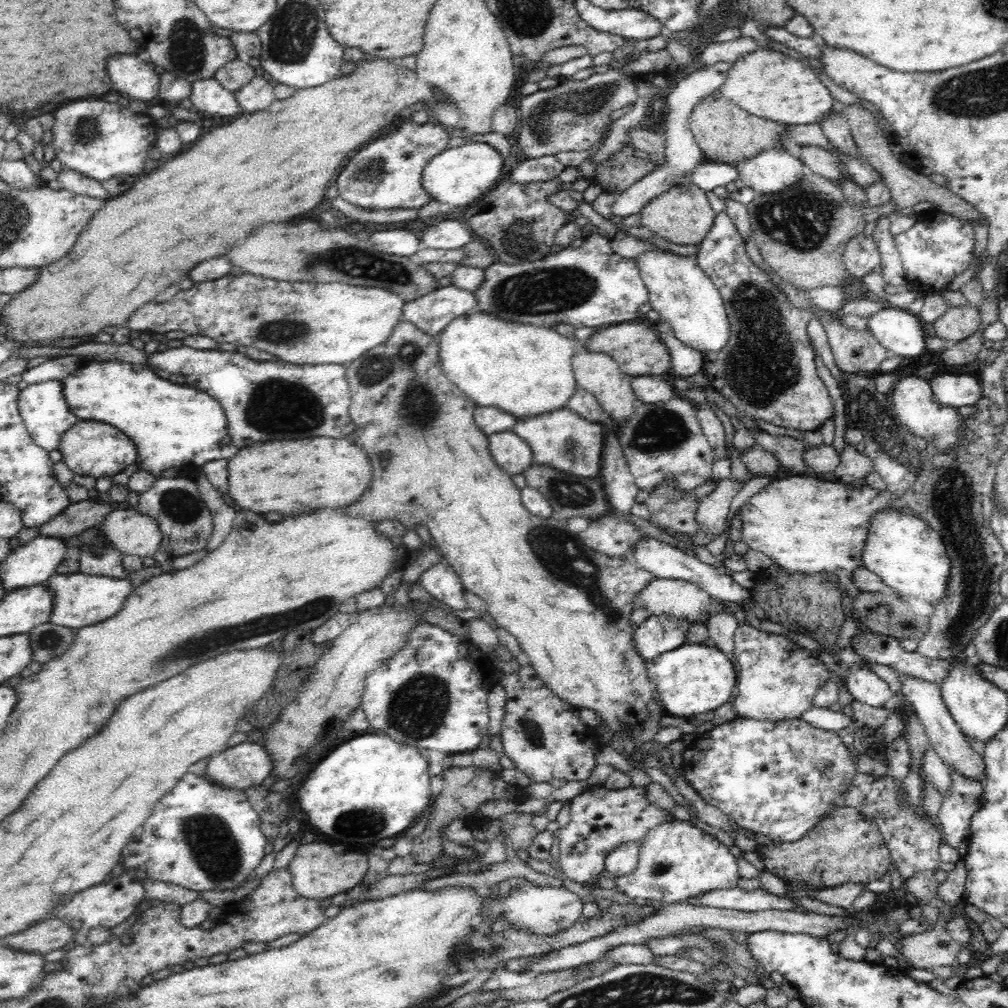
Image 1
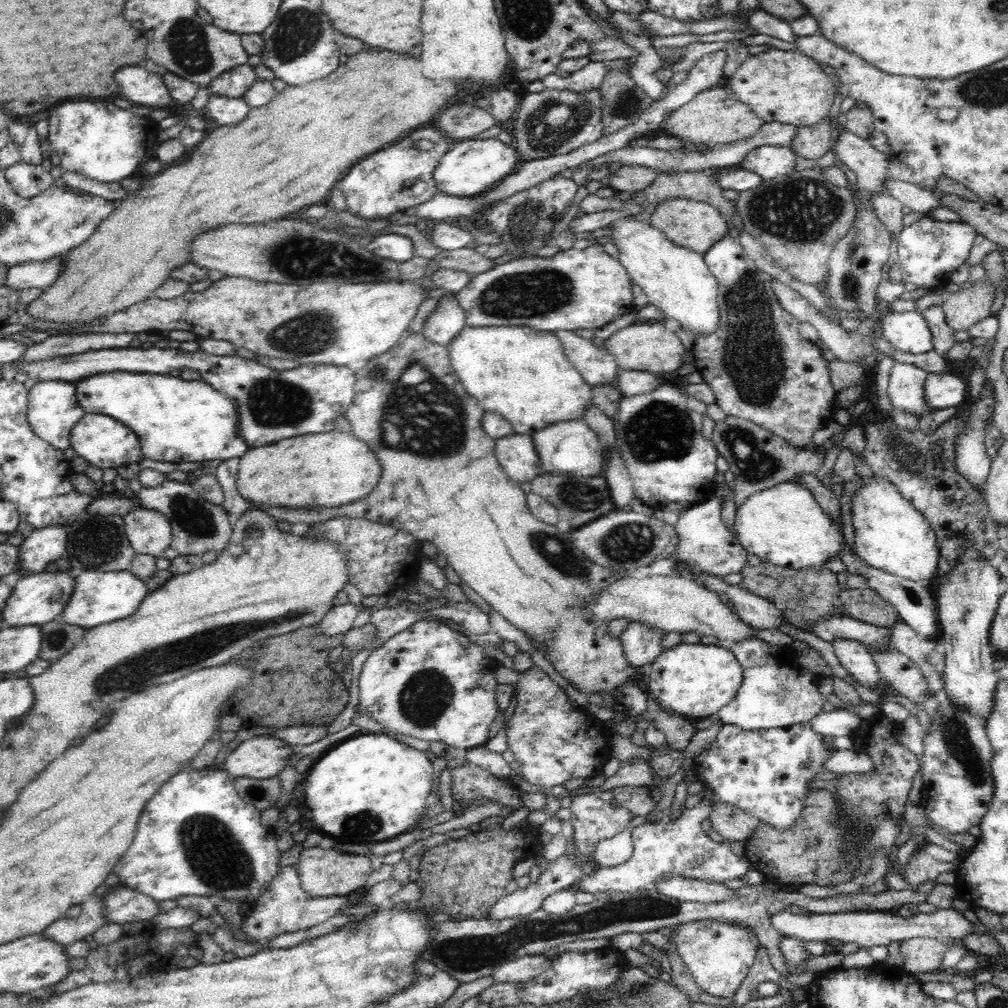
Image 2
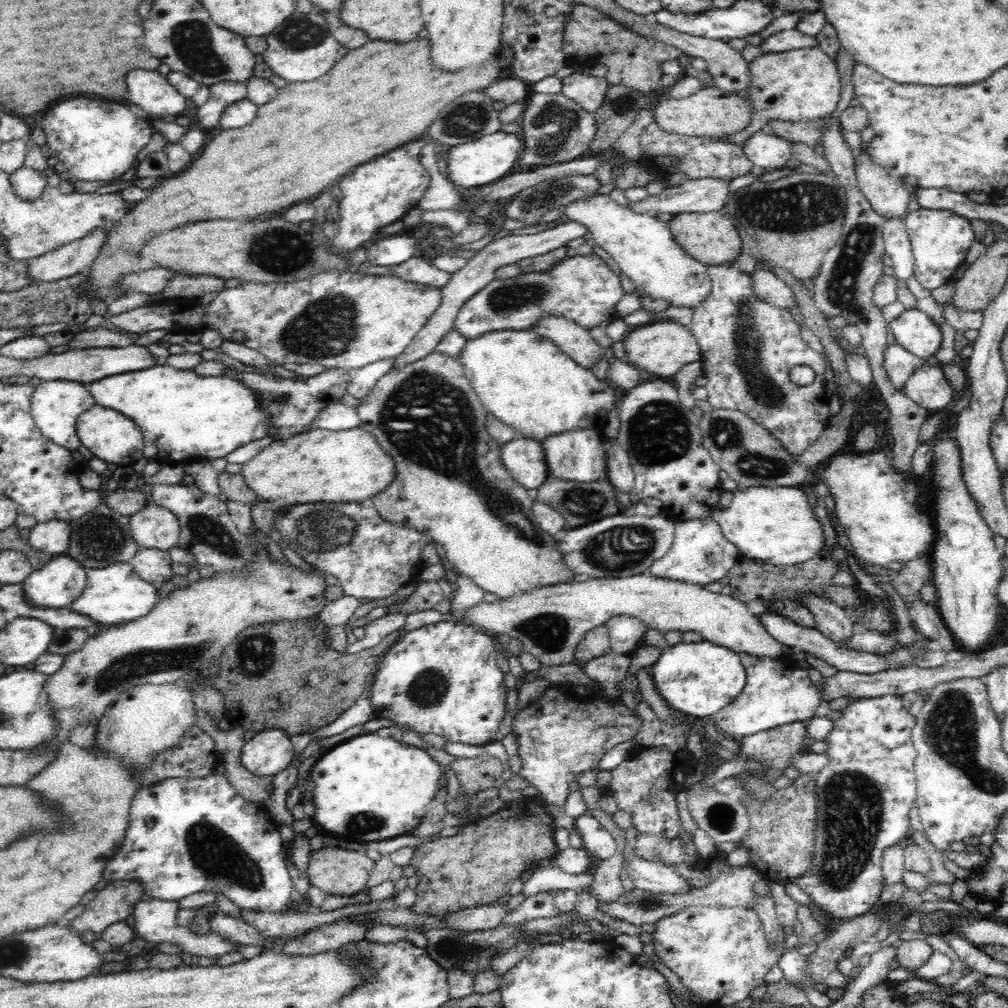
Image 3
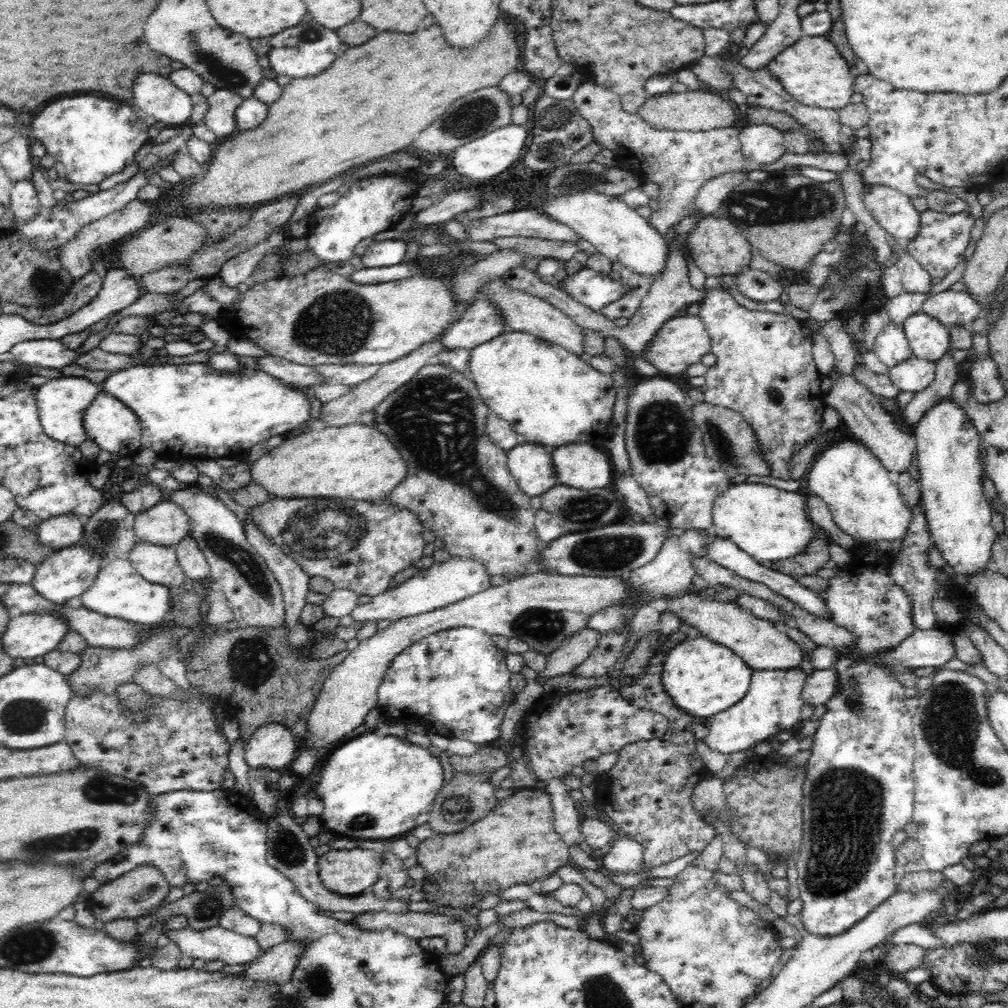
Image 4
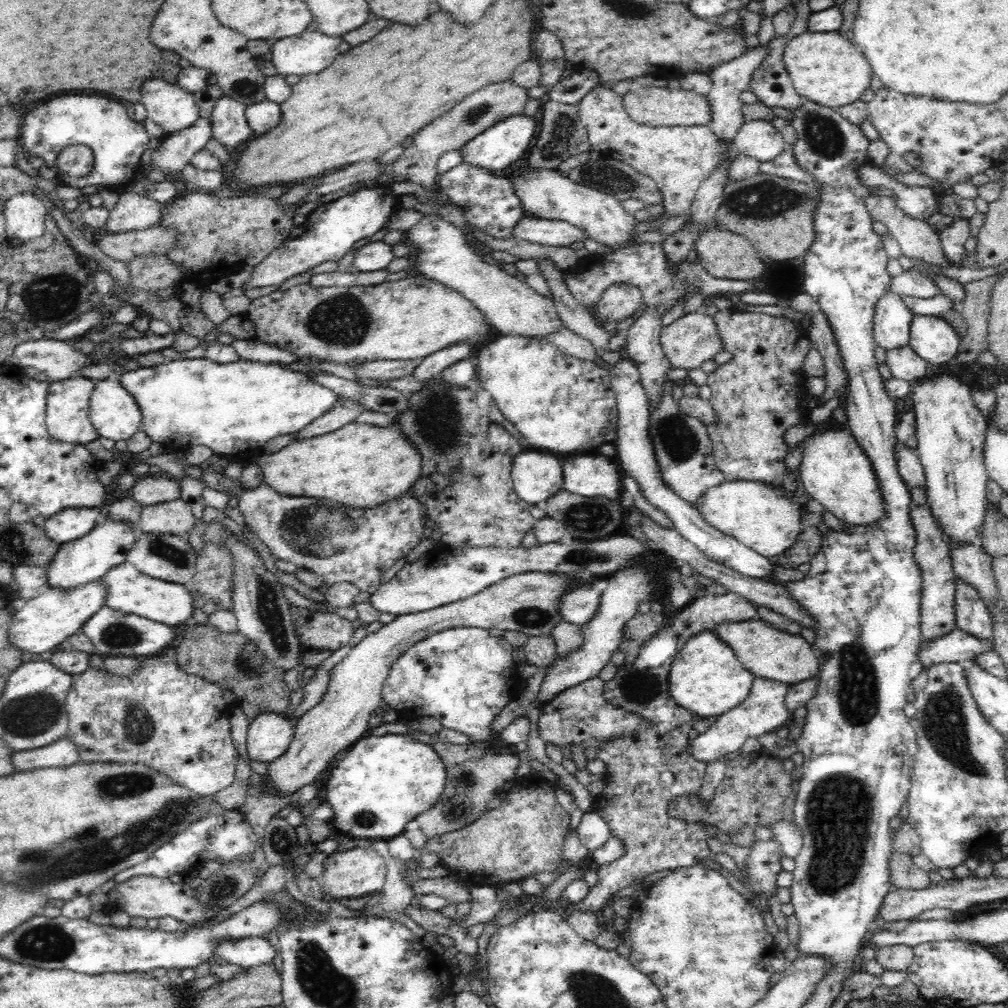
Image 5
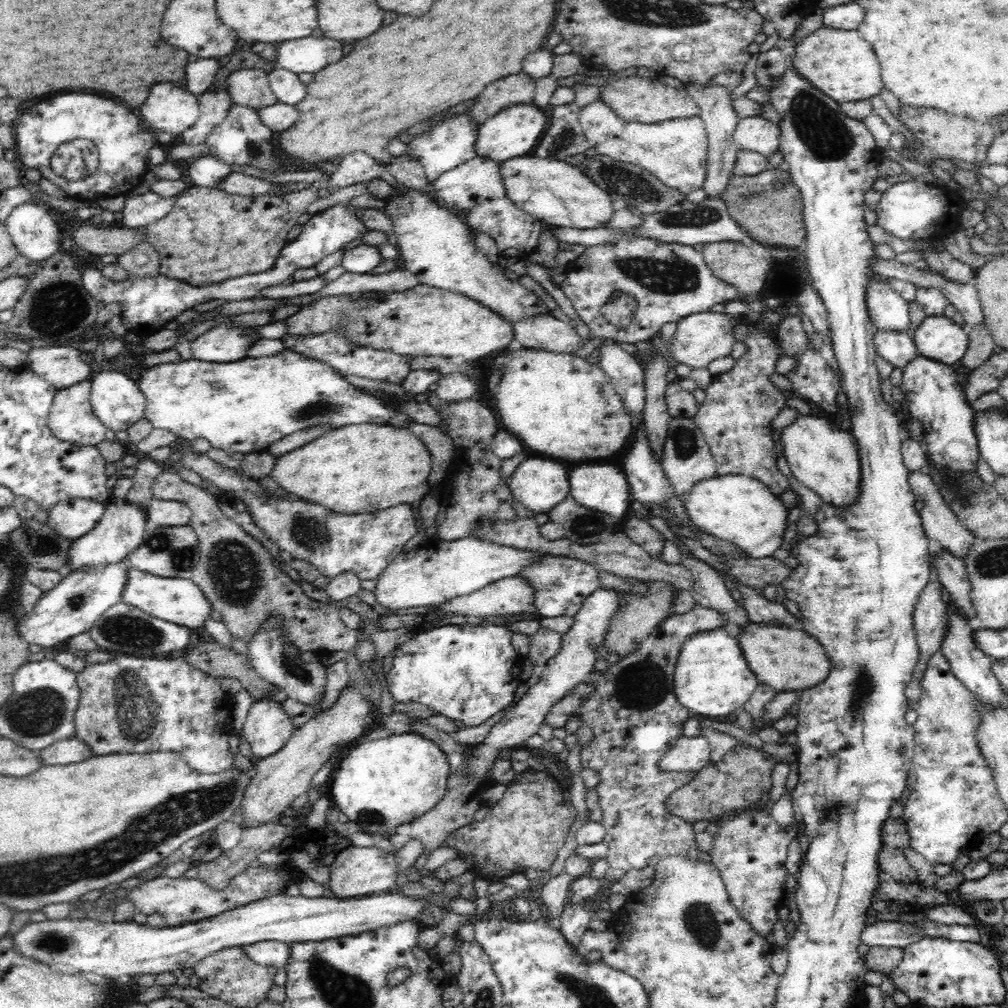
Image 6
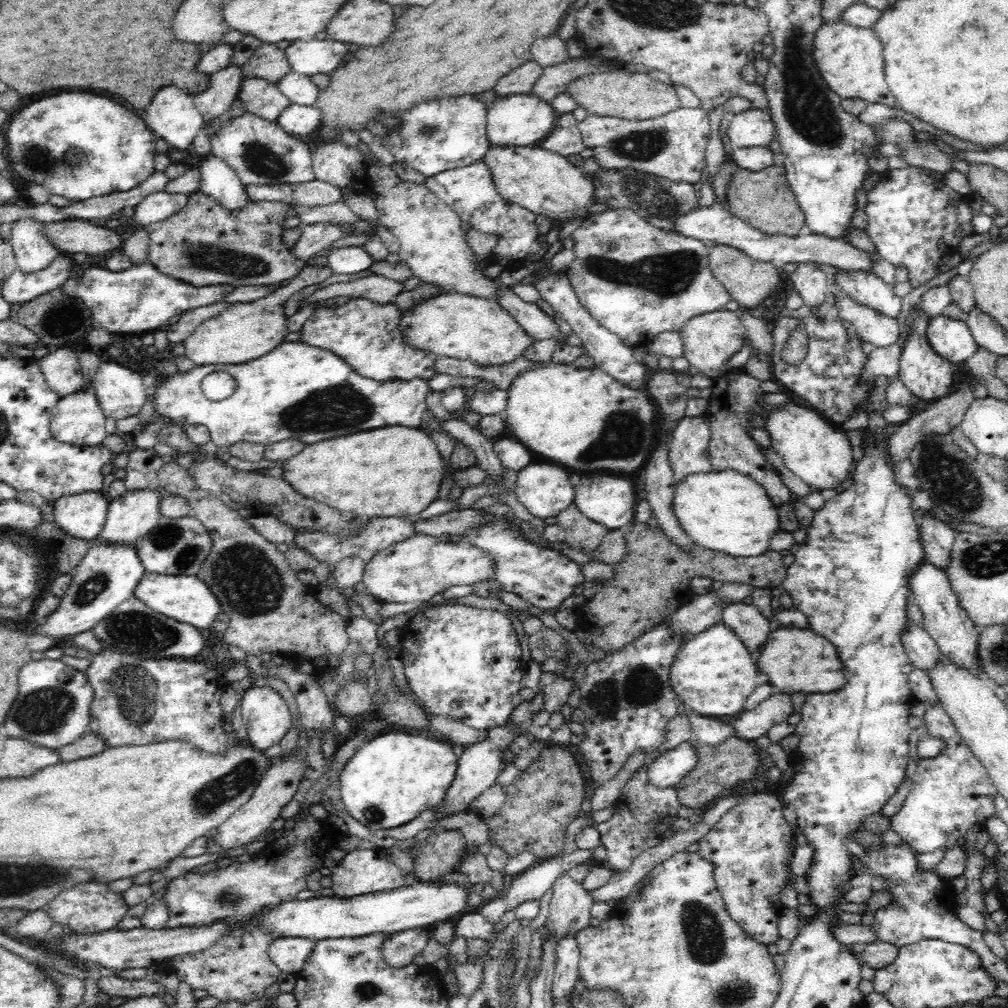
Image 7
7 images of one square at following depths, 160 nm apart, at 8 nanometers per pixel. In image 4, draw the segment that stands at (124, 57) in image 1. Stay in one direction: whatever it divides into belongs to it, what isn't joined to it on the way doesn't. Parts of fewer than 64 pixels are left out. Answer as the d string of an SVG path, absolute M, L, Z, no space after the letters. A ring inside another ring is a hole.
M159 74L140 76L140 82L134 88L132 106L172 127L188 122L192 112L190 94L174 86L167 76Z

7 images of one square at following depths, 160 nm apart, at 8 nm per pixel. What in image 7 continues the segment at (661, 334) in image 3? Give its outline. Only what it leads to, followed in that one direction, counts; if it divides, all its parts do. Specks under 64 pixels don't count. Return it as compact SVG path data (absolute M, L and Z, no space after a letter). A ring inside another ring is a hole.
M724 309L691 318L680 330L680 335L684 342L684 358L688 359L690 366L713 380L730 371L726 364L746 344L747 337L746 329L736 311Z

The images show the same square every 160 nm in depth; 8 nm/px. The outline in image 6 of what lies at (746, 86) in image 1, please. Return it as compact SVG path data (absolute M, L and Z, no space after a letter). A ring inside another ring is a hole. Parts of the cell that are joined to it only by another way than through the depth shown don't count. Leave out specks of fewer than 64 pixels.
M820 27L805 36L795 46L791 66L814 88L836 102L856 102L880 94L885 86L881 79L881 64L874 49L857 30Z

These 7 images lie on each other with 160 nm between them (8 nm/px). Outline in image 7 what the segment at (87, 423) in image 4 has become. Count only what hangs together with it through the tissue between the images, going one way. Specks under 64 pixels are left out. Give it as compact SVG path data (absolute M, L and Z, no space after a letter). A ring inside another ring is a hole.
M106 357L93 378L95 398L102 407L104 416L128 418L138 414L147 401L142 375Z

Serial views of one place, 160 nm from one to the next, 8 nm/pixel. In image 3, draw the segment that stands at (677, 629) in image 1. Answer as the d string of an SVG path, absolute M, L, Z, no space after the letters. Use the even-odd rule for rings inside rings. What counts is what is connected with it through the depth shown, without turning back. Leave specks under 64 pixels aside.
M615 617L604 622L614 654L632 655L643 645L646 625L633 617Z

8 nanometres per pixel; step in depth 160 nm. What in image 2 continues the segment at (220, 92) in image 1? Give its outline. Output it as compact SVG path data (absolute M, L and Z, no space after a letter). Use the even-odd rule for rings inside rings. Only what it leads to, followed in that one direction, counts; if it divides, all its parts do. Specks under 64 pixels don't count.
M209 92L208 102L203 112L208 112L208 116L218 126L228 126L244 120L250 109L250 105L243 97L218 96Z

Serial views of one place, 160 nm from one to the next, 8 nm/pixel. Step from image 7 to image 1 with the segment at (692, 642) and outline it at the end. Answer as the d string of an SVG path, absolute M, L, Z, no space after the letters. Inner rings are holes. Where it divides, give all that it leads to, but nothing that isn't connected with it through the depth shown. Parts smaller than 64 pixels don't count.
M687 642L680 648L660 654L647 662L647 669L655 694L661 698L663 712L678 717L714 711L732 698L737 686L736 666L731 655L703 643Z

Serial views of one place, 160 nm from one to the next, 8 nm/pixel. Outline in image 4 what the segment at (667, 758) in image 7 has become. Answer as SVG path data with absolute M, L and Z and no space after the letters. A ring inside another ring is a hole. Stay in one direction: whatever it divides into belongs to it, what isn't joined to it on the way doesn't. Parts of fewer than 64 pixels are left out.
M800 668L788 670L753 670L751 683L746 694L734 706L709 718L706 724L709 732L703 738L704 743L708 745L708 749L725 755L732 754L732 752L740 752L740 750L750 750L753 748L755 742L768 740L773 734L788 730L794 724L798 724L801 720L800 710L805 705L804 699L802 699L802 690L804 682L806 682L806 676L807 674Z

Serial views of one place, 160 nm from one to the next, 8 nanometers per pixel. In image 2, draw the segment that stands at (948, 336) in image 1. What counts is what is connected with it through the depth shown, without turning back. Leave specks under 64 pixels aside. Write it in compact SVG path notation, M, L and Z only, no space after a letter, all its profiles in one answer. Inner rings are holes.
M987 278L981 285L960 289L955 293L946 293L940 307L951 330L968 330L972 324L992 315L994 294L996 290Z

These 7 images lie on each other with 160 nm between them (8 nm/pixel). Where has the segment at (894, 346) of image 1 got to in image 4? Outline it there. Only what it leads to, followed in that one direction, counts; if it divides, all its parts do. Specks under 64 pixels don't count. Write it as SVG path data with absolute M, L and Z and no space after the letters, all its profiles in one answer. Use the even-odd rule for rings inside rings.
M918 311L907 317L903 329L916 358L936 363L950 350L949 328L924 312Z

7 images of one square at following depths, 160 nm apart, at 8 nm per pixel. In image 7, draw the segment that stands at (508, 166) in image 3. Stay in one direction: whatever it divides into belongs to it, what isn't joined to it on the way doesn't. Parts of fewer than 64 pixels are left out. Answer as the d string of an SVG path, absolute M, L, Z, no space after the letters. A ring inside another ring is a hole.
M512 94L497 98L487 112L487 138L489 146L535 146L548 137L556 111L551 103L535 94Z

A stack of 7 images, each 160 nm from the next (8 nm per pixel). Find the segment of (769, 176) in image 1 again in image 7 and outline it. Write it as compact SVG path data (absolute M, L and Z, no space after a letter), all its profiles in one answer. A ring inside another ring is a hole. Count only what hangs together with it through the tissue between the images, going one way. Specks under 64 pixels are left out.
M750 108L730 116L728 138L735 149L769 146L774 140L775 124L768 110Z

